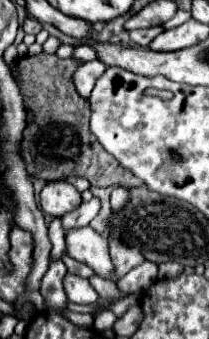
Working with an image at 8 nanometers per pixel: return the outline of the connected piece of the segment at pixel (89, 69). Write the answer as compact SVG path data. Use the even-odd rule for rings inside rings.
M91 60L91 62L85 62L83 66L79 66L77 72L75 72L75 76L73 76L75 86L77 86L77 92L87 98L91 94L93 86L95 86L97 78L105 70L107 70L107 66L103 66L103 62L99 62L99 60Z

